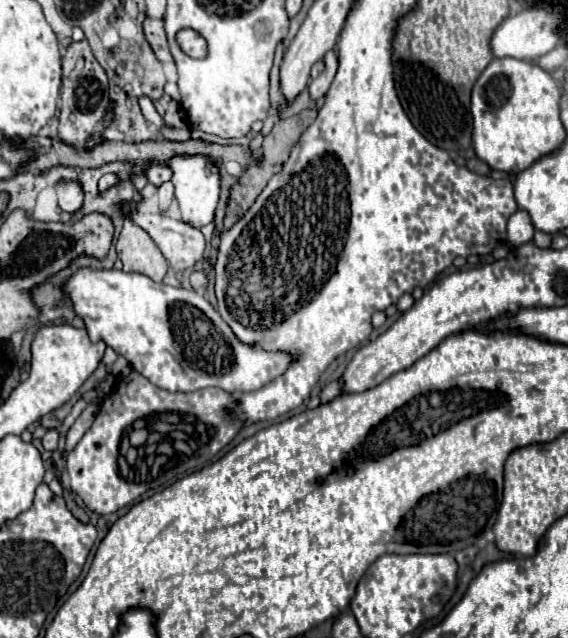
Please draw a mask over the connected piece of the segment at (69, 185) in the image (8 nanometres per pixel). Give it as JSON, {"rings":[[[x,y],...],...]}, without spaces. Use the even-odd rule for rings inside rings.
{"rings":[[[60,180],[56,184],[56,194],[64,212],[76,212],[84,202],[84,192],[76,180]]]}

